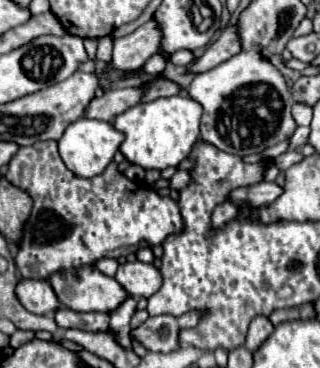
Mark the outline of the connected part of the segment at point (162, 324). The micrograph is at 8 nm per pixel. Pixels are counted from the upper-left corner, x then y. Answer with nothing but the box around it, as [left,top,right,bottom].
[130,310,206,352]

